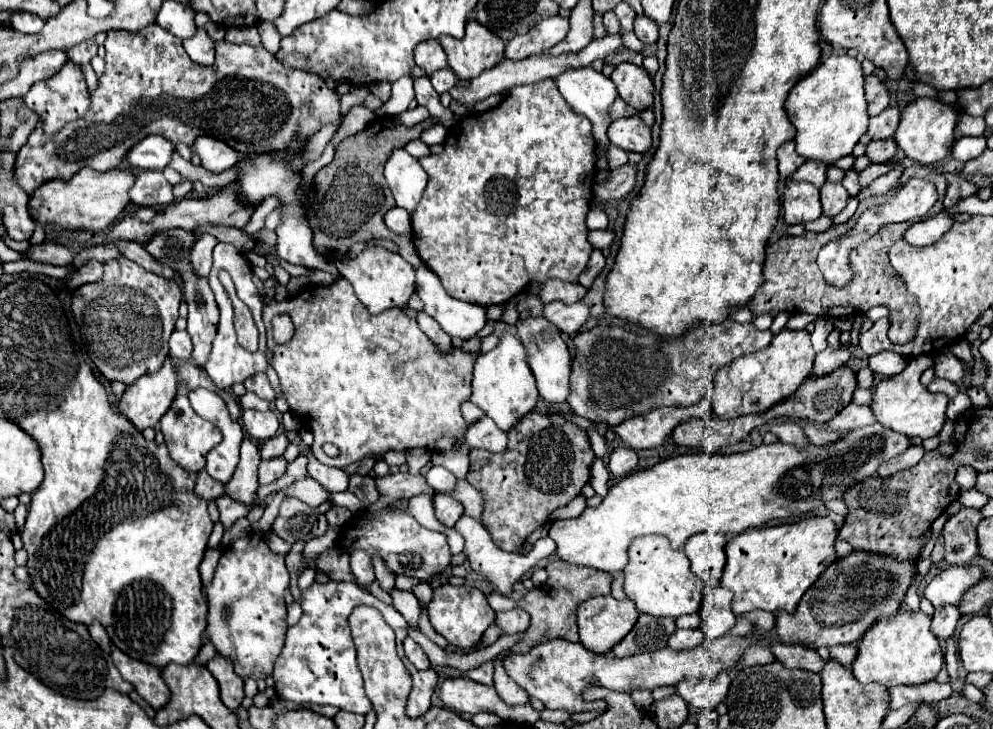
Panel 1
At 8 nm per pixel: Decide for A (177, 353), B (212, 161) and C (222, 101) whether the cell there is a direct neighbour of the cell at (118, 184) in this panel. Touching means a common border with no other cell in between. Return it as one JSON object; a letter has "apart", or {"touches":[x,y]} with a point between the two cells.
{"A":"apart","B":"apart","C":{"touches":[75,173]}}

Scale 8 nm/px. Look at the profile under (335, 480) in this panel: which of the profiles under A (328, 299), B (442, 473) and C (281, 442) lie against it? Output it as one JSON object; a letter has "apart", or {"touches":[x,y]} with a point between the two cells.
{"A":{"touches":[322,462]},"B":"apart","C":"apart"}

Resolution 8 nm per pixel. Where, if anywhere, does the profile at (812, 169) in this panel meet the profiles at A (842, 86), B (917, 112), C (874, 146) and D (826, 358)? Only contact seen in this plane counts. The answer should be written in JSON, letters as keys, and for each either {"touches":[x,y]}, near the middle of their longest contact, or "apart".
{"A":{"touches":[817,160]},"B":"apart","C":"apart","D":"apart"}

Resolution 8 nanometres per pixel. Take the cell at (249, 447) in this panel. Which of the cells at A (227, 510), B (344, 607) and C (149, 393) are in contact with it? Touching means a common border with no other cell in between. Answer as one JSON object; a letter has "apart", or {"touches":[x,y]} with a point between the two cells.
{"A":{"touches":[237,501]},"B":"apart","C":"apart"}

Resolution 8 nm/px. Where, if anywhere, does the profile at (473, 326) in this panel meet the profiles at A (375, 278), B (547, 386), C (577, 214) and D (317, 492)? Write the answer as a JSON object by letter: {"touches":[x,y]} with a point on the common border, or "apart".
{"A":{"touches":[415,280]},"B":"apart","C":{"touches":[448,292]},"D":"apart"}

